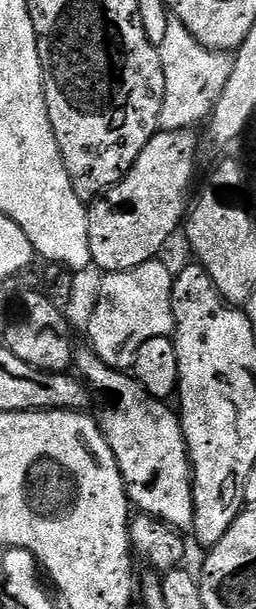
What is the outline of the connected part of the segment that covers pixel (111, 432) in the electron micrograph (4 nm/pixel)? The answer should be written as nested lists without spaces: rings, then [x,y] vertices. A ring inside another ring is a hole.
[[[88,346],[76,349],[75,372],[113,411],[100,417],[99,423],[123,474],[132,507],[178,530],[192,529],[193,468],[189,464],[189,447],[185,444],[180,415],[174,409],[172,412],[166,401],[147,394],[145,387],[129,372],[107,366]]]

